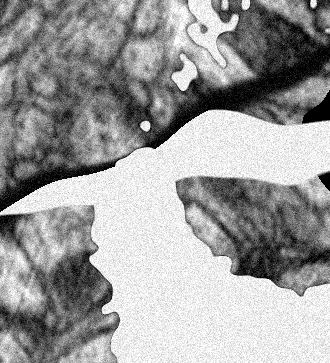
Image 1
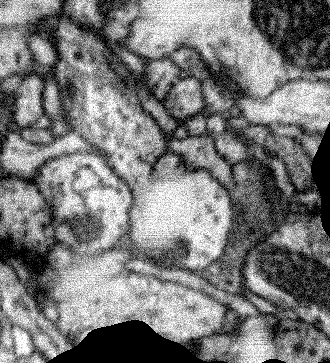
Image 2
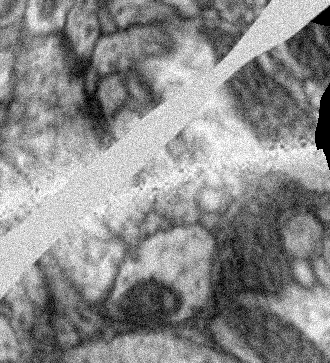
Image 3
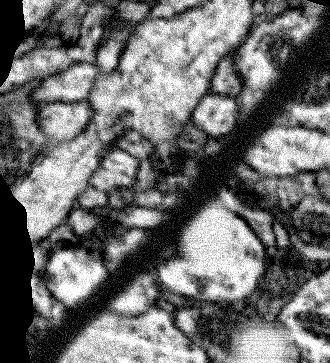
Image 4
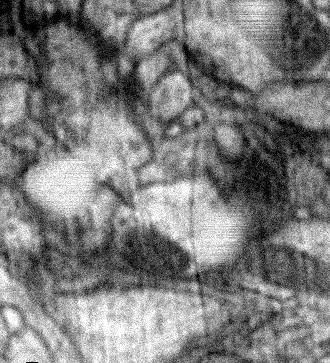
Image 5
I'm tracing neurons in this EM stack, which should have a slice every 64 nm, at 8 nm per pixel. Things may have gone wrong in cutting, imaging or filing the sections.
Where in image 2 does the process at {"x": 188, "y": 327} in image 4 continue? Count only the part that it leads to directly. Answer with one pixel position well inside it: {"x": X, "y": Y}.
{"x": 228, "y": 347}

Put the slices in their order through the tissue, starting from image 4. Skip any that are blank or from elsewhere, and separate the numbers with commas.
4, 1, 2, 5, 3

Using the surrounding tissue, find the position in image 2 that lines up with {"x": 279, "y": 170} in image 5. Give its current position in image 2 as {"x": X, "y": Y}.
{"x": 279, "y": 167}

